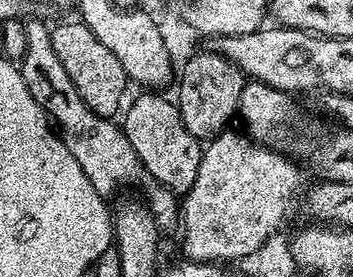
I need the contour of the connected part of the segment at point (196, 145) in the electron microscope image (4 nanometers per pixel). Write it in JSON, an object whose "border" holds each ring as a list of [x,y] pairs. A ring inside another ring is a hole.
{"border":[[[141,92],[133,103],[130,101],[123,110],[123,129],[146,172],[159,185],[172,190],[178,196],[184,196],[188,194],[191,184],[195,184],[195,176],[199,176],[203,146],[199,139],[187,132],[176,101],[169,99],[168,102],[161,94],[164,93]]]}

